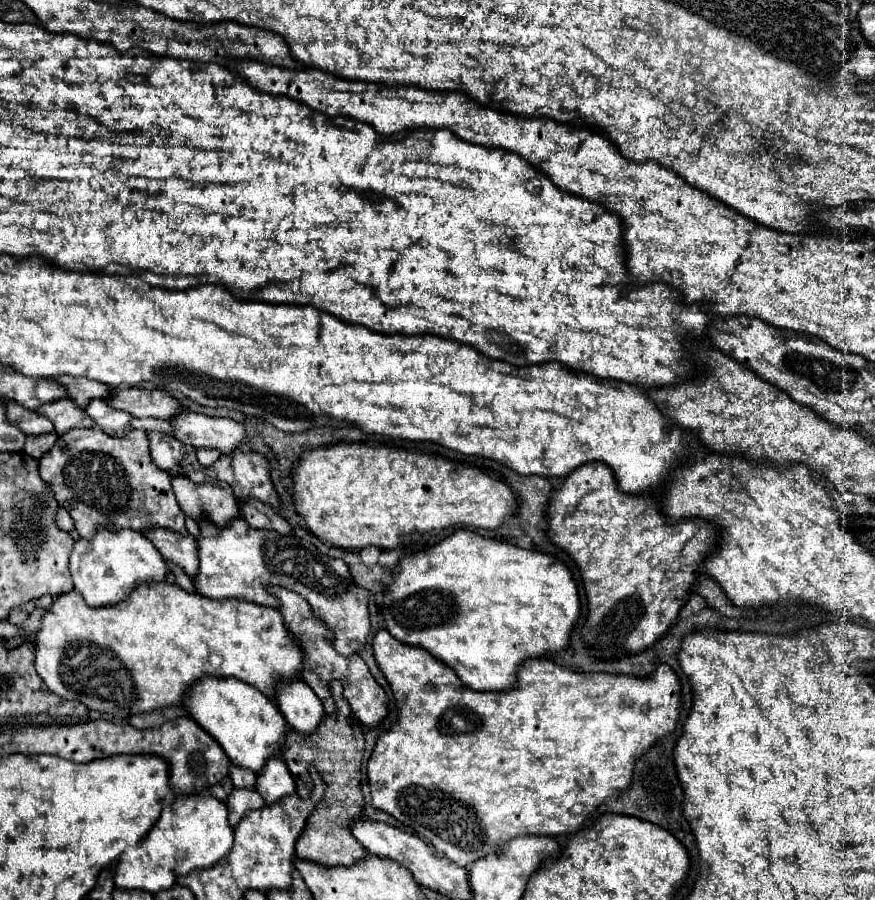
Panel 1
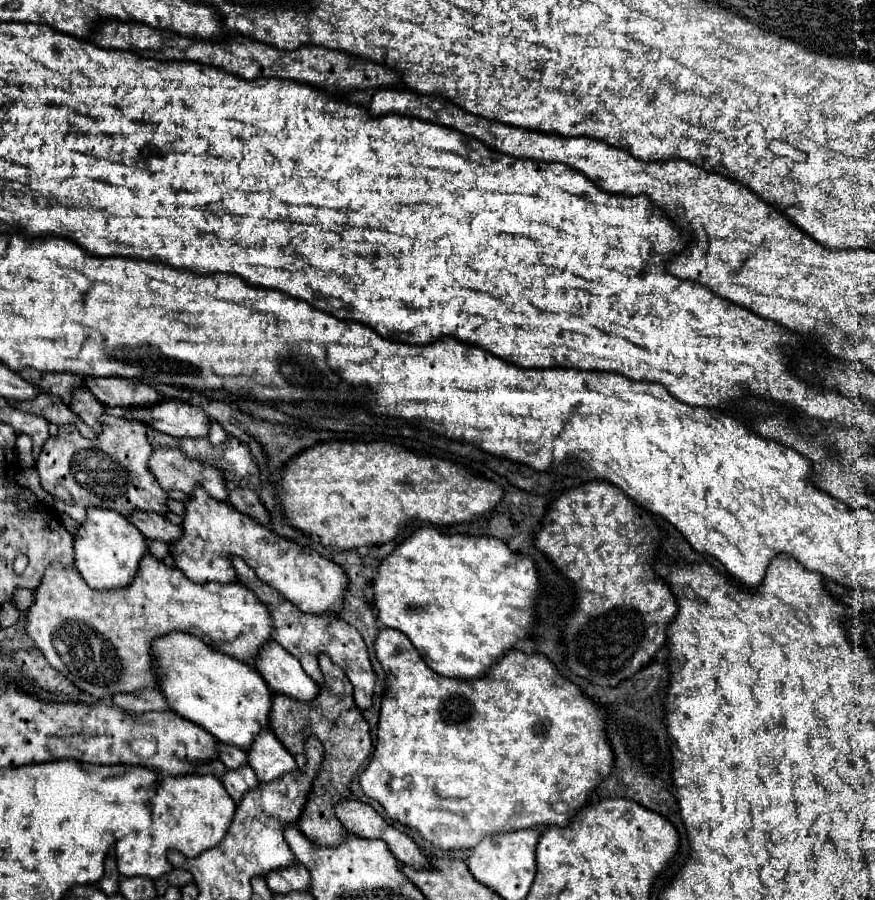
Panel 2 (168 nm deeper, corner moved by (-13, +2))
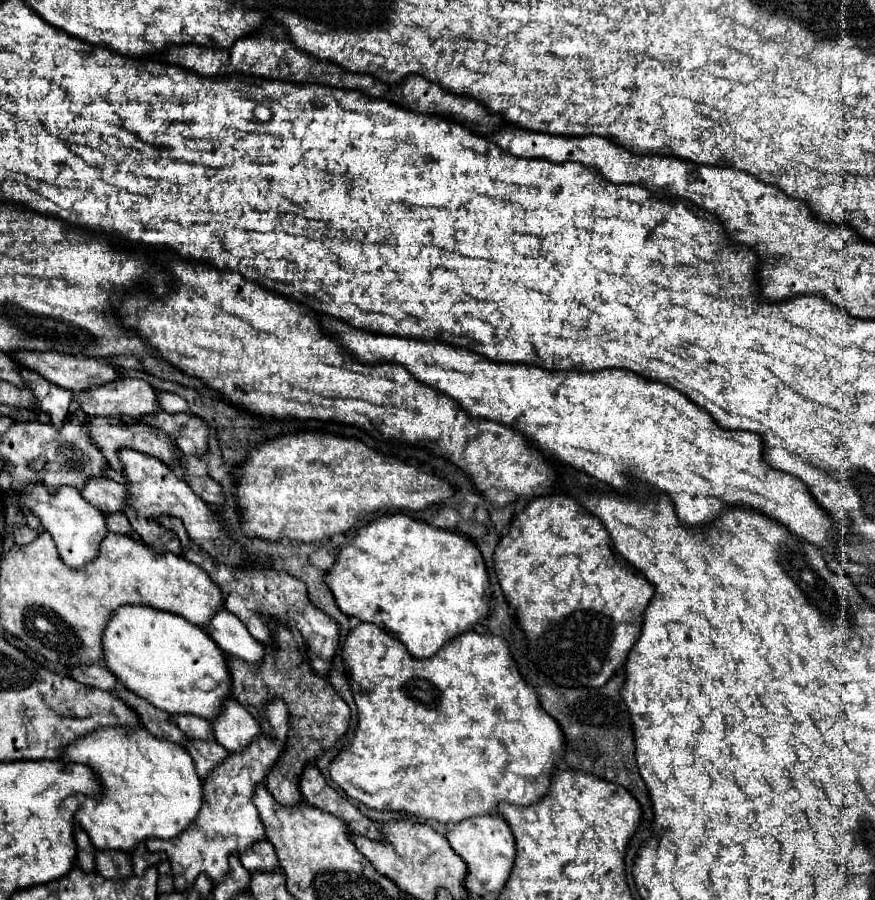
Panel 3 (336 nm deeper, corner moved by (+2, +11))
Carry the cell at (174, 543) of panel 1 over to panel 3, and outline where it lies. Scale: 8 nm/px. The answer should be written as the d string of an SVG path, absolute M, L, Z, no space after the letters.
M93 477L93 481L89 481L85 489L81 489L81 495L103 513L123 511L125 505L125 485L105 477Z

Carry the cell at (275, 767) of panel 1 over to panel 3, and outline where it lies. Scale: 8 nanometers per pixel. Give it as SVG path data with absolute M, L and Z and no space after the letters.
M229 697L229 705L225 705L225 713L221 713L217 721L209 721L209 723L215 741L221 743L231 753L233 751L241 753L253 741L253 737L261 733L261 727L253 719L253 715L233 697Z

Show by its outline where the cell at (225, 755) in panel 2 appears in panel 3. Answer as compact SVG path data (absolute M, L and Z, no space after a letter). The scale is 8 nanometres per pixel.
M171 715L171 721L191 739L213 739L209 723L201 721L201 717L189 717L189 715Z

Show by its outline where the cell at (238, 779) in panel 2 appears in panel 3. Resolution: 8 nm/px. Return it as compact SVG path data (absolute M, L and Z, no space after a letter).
M189 739L185 749L193 757L199 777L207 777L207 773L211 773L229 753L217 741L201 741L201 739Z

